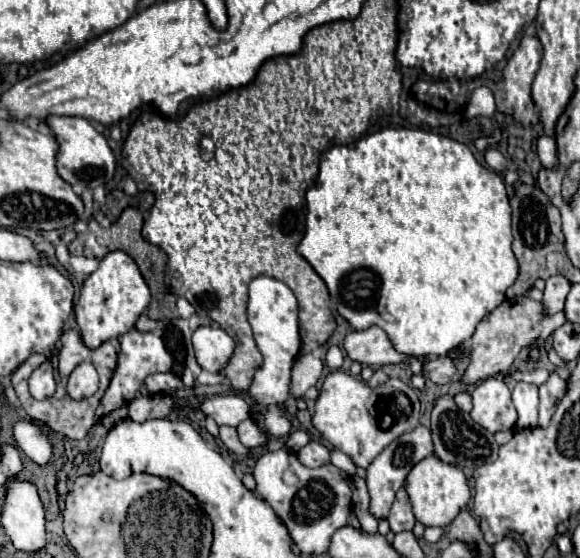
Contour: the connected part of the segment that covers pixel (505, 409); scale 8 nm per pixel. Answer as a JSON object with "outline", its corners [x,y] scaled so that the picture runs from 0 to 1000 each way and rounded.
{"outline":[[[836,677],[816,699],[812,749],[843,774],[881,771],[891,756],[891,738],[881,720],[881,703],[864,677]]]}

